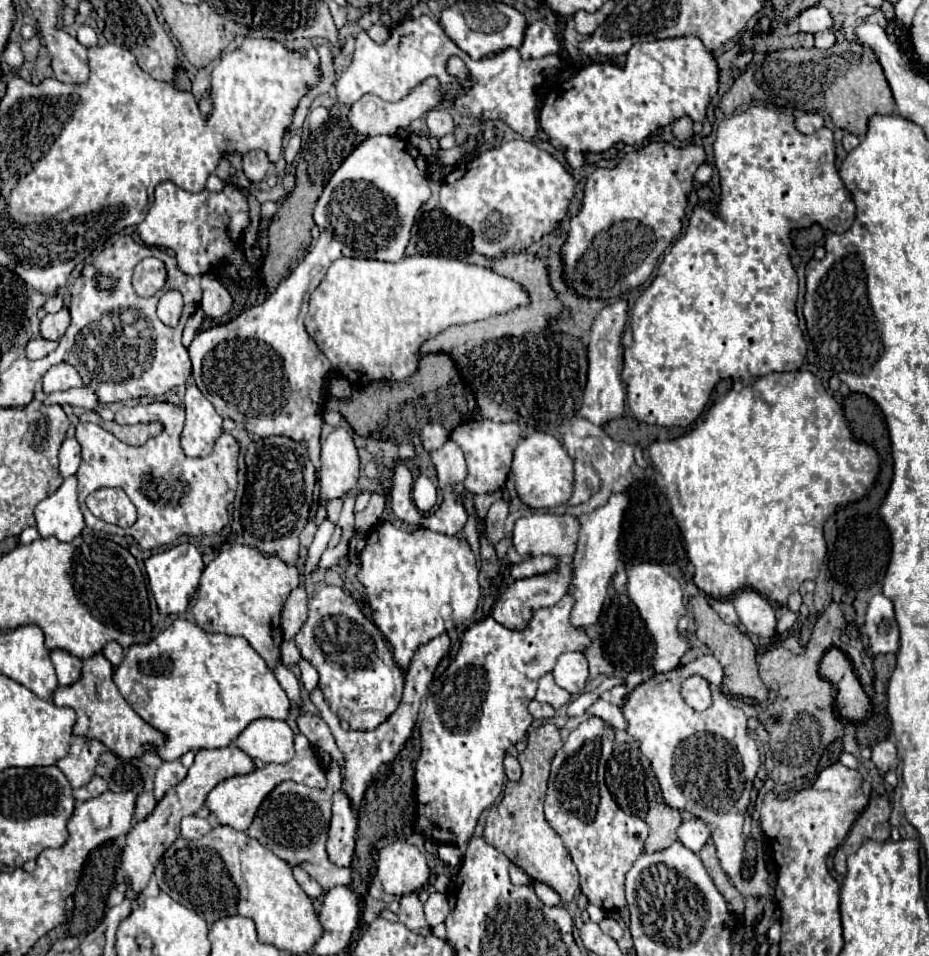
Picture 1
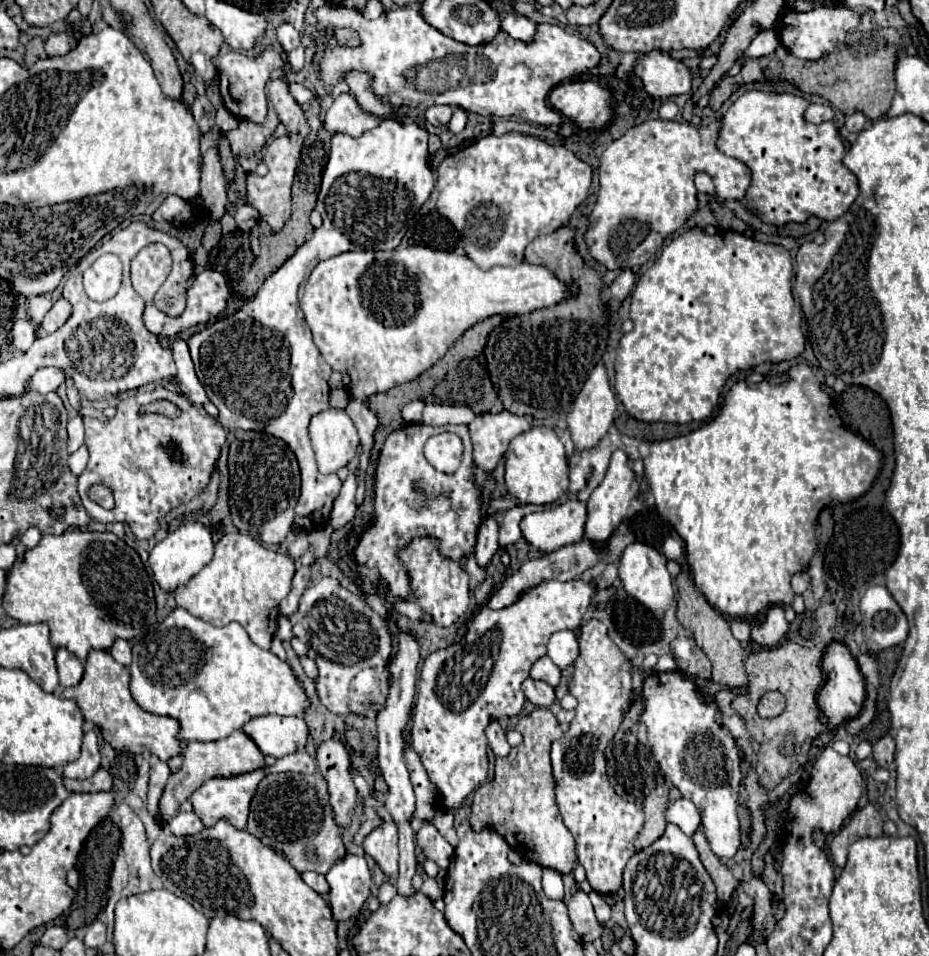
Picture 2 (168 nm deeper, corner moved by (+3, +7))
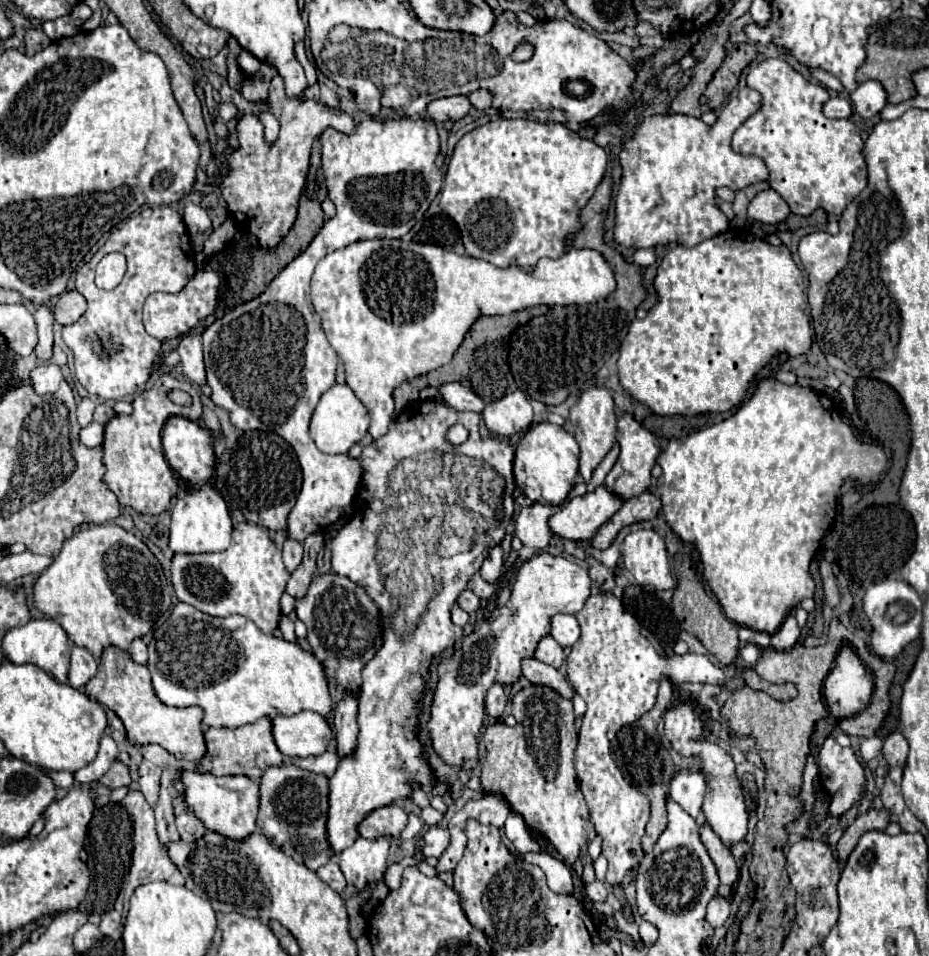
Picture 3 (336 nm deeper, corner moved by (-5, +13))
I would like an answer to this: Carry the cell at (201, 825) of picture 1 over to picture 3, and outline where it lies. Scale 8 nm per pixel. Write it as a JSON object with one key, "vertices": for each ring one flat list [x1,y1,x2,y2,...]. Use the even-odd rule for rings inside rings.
{"vertices":[[184,811,182,815,178,815,178,817,176,817,176,827,178,827,180,839,182,839,182,841,186,841,186,843,198,841,198,839,202,839,202,837,204,837,204,833,206,833,204,825,202,825,196,817,192,817,190,813,186,813,186,811]]}

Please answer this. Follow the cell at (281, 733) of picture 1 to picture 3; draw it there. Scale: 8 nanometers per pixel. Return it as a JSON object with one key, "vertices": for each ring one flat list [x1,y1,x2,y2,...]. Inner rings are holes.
{"vertices":[[302,711,292,717,280,715,272,719,272,725,276,745,286,757,322,755,332,741,332,729,326,719,312,711]]}

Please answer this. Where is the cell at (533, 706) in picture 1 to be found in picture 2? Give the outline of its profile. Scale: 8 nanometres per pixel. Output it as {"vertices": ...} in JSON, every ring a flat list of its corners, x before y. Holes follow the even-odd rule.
{"vertices":[[526,679,522,683,522,691,528,701,532,701,536,707,550,707,554,701,554,689,542,681]]}

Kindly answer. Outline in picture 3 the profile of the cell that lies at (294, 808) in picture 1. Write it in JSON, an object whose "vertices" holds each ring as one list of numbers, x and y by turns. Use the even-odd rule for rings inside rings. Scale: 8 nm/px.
{"vertices":[[296,765,270,767,260,779,260,833,310,871,316,871,332,859,332,849,326,841,328,791,328,779,324,775,304,771]]}

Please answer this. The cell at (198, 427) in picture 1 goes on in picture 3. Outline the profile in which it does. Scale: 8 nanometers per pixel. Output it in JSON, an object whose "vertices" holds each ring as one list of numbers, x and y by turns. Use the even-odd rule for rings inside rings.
{"vertices":[[184,335,176,347,176,351,180,353,180,365,182,365,182,373,198,383,204,385,206,383,206,371,204,371,204,361,202,361,202,339,198,335]]}

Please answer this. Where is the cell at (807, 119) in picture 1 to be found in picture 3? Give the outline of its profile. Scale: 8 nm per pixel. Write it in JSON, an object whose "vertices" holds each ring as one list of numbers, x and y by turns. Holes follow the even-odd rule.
{"vertices":[[834,97,824,105,824,115,830,119,848,119,852,115,852,105,848,99]]}

